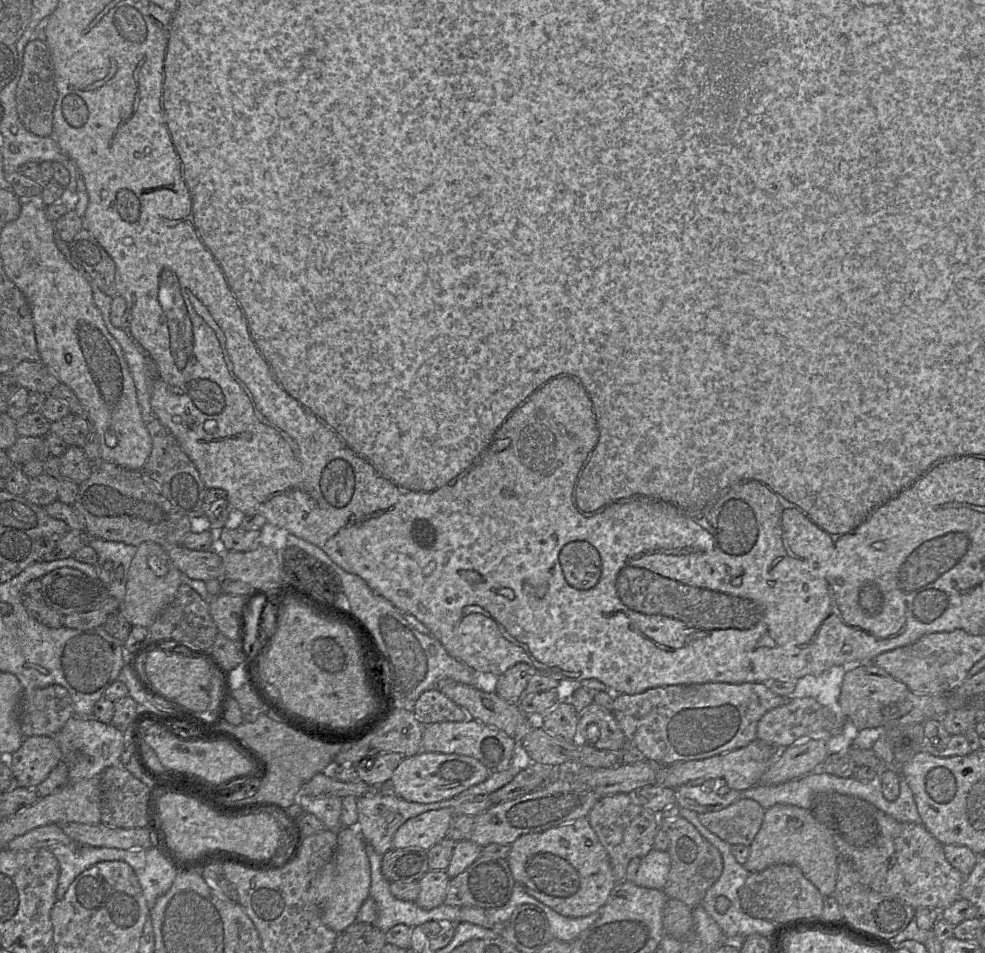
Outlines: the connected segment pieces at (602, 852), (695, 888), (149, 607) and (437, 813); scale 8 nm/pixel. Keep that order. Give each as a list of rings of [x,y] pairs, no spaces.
[[[587,817],[563,823],[543,832],[520,836],[510,845],[507,857],[510,870],[517,884],[557,913],[570,918],[585,917],[603,907],[615,886],[609,855],[601,844]]]
[[[681,817],[660,818],[659,829],[664,831],[669,839],[668,853],[671,861],[663,892],[668,899],[681,901],[688,907],[701,906],[705,893],[722,874],[721,853],[690,822]]]
[[[143,542],[126,572],[126,592],[121,603],[122,613],[132,626],[149,628],[158,615],[174,600],[182,584],[182,573],[174,565],[167,551],[154,542]]]
[[[453,808],[431,810],[408,819],[395,832],[392,847],[419,847],[428,851],[447,835],[454,816]]]

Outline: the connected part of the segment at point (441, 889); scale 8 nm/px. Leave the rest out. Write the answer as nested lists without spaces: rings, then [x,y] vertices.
[[[428,871],[420,880],[420,893],[415,903],[424,910],[431,910],[444,903],[451,878],[446,871]]]

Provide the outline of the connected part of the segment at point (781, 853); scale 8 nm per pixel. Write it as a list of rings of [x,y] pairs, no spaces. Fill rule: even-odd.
[[[776,804],[765,810],[762,825],[749,846],[744,866],[749,873],[756,873],[773,865],[794,865],[827,898],[836,888],[838,863],[839,852],[831,833],[817,821],[810,809]]]

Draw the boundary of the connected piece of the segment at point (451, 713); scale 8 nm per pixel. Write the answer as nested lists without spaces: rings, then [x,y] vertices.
[[[438,689],[421,693],[413,707],[413,713],[423,725],[468,719],[468,714]]]

